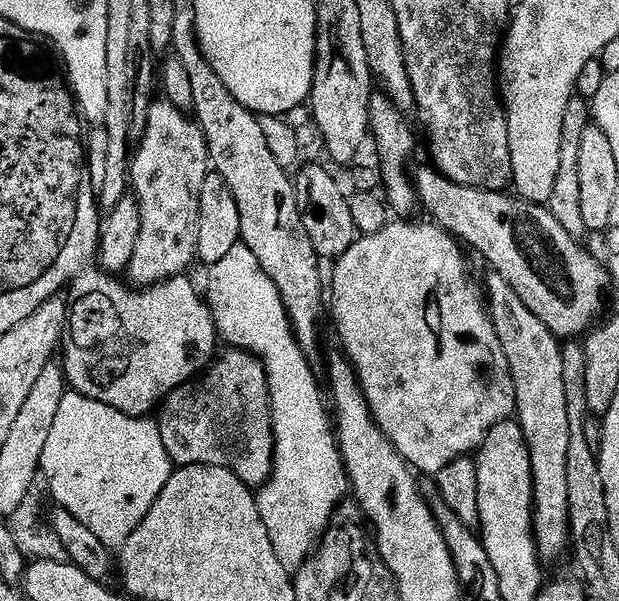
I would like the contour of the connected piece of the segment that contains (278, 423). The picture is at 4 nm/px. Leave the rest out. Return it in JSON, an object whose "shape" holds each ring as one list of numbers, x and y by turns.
{"shape":[[240,241,233,249,229,249,229,254,221,261,210,264,208,271,211,272,207,275,205,298,211,308,218,338,222,342,224,339,227,347,237,347,263,360,263,368,267,374,267,384,271,390,271,428,275,439,274,469,270,478,258,490,256,499,261,519,269,533,270,544,273,545,281,565,294,573,315,550,323,532,332,522,335,508,346,496,343,494,348,494,349,480,347,469,343,466,343,454,340,453,339,444,333,434,333,419,325,402,324,390,322,393,319,389,315,373,311,369,312,360,301,349,291,328,291,319,281,301,281,293,277,293,277,285,269,281,269,273,261,269,261,261,253,257,253,249]]}

